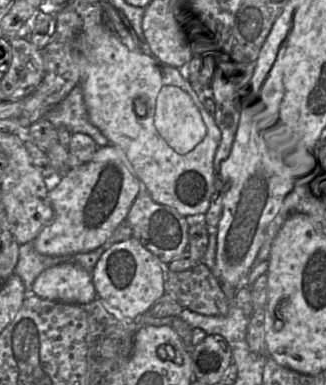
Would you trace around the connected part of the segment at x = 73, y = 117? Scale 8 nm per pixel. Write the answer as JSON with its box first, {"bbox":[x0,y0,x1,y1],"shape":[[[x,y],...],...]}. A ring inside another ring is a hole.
{"bbox":[42,84,110,147],"shape":[[[79,84],[42,119],[52,123],[56,129],[64,127],[71,135],[74,133],[87,134],[98,147],[110,144],[101,131],[90,122],[82,87]]]}

